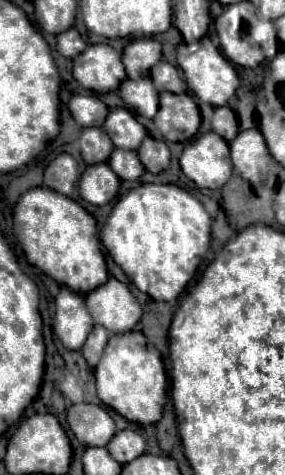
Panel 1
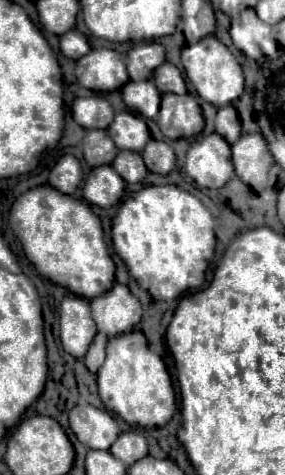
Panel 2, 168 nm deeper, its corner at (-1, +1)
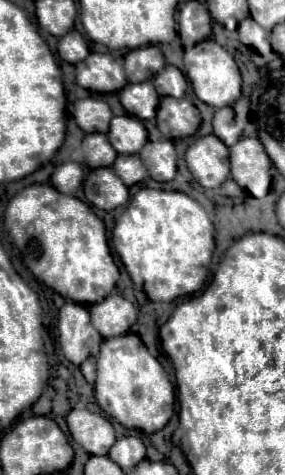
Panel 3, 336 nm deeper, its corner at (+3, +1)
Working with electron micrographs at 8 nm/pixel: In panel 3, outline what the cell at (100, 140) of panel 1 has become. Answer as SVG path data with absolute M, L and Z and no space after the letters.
M87 134L83 138L83 156L85 164L89 168L103 168L113 166L113 160L117 158L117 152L113 152L113 146L109 144L105 134Z

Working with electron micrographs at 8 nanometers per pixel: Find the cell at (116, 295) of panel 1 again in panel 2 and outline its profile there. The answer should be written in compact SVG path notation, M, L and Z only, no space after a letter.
M113 284L113 288L105 292L105 296L91 300L91 312L97 330L107 336L117 336L133 330L143 314L139 300L123 284Z

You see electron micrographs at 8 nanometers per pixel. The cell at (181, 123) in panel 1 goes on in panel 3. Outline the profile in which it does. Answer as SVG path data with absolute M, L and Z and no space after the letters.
M163 98L157 110L157 128L165 138L187 138L201 124L199 110L185 98Z

